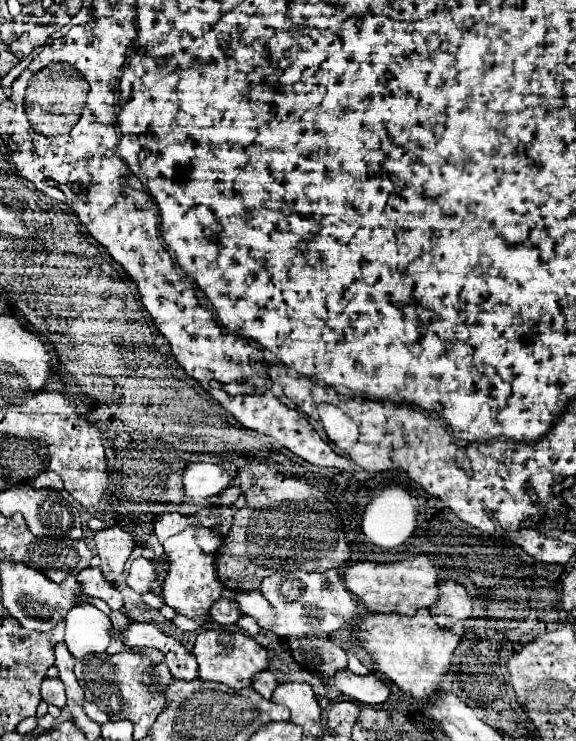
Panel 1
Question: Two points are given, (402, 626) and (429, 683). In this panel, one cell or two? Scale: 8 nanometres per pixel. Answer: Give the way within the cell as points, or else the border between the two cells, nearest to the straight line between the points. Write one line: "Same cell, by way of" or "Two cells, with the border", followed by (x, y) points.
Same cell, by way of (420, 655)

